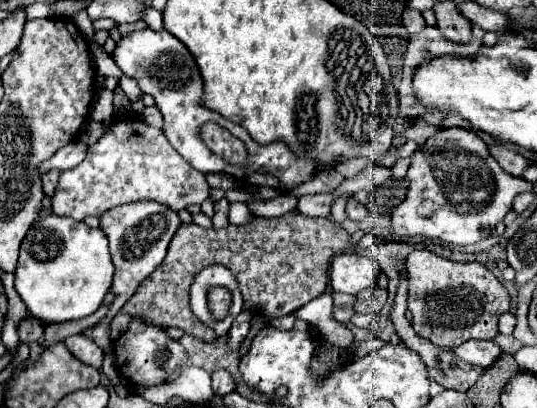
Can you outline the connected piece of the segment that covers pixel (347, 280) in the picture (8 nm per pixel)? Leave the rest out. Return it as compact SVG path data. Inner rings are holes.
M337 254L331 260L329 284L333 292L359 294L375 284L379 264L363 254Z

